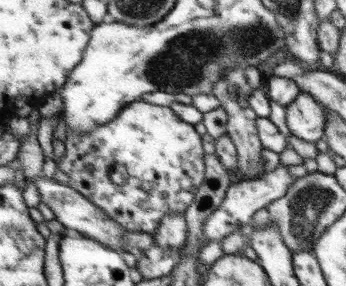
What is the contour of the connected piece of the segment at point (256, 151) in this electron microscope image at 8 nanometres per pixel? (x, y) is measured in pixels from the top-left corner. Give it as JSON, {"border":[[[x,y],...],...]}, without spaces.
{"border":[[[235,66],[234,70],[227,70],[215,83],[212,95],[216,96],[224,111],[227,113],[227,134],[235,142],[238,149],[238,174],[244,179],[253,180],[264,176],[266,171],[265,160],[263,159],[264,147],[258,134],[256,119],[259,117],[257,112],[249,103],[249,96],[261,85],[261,71],[258,66]]]}

